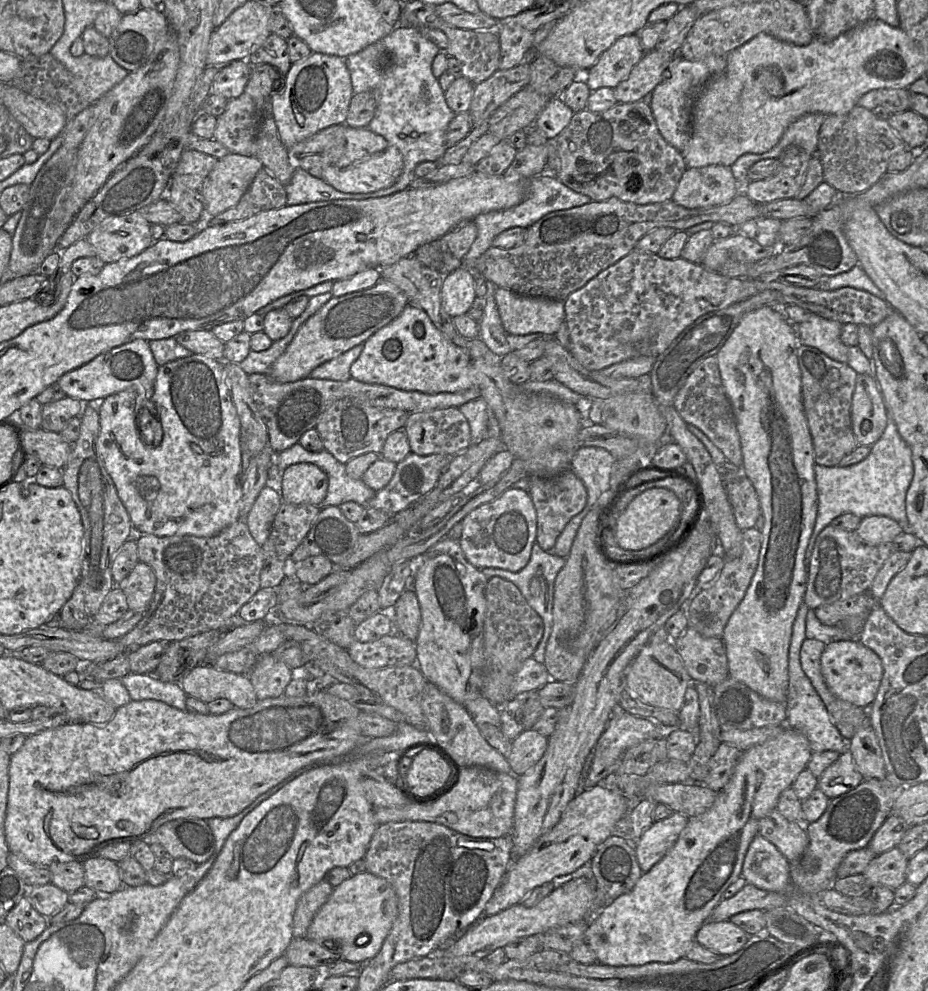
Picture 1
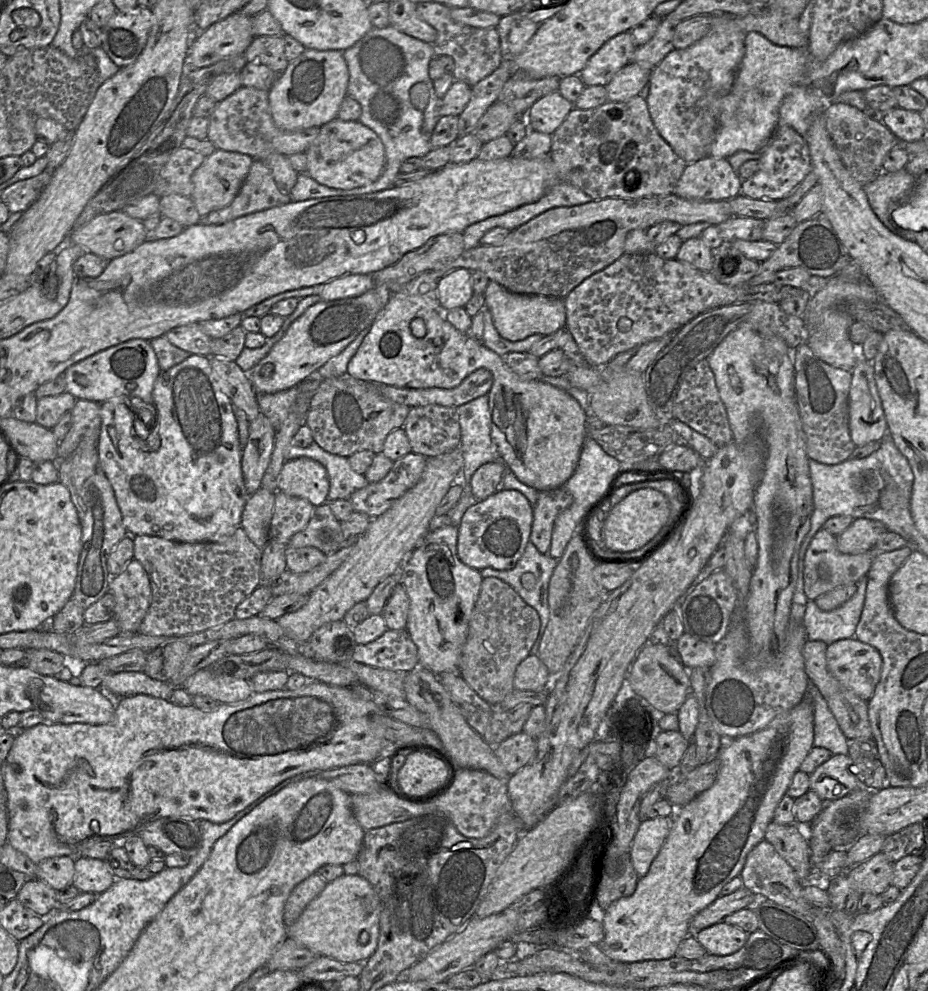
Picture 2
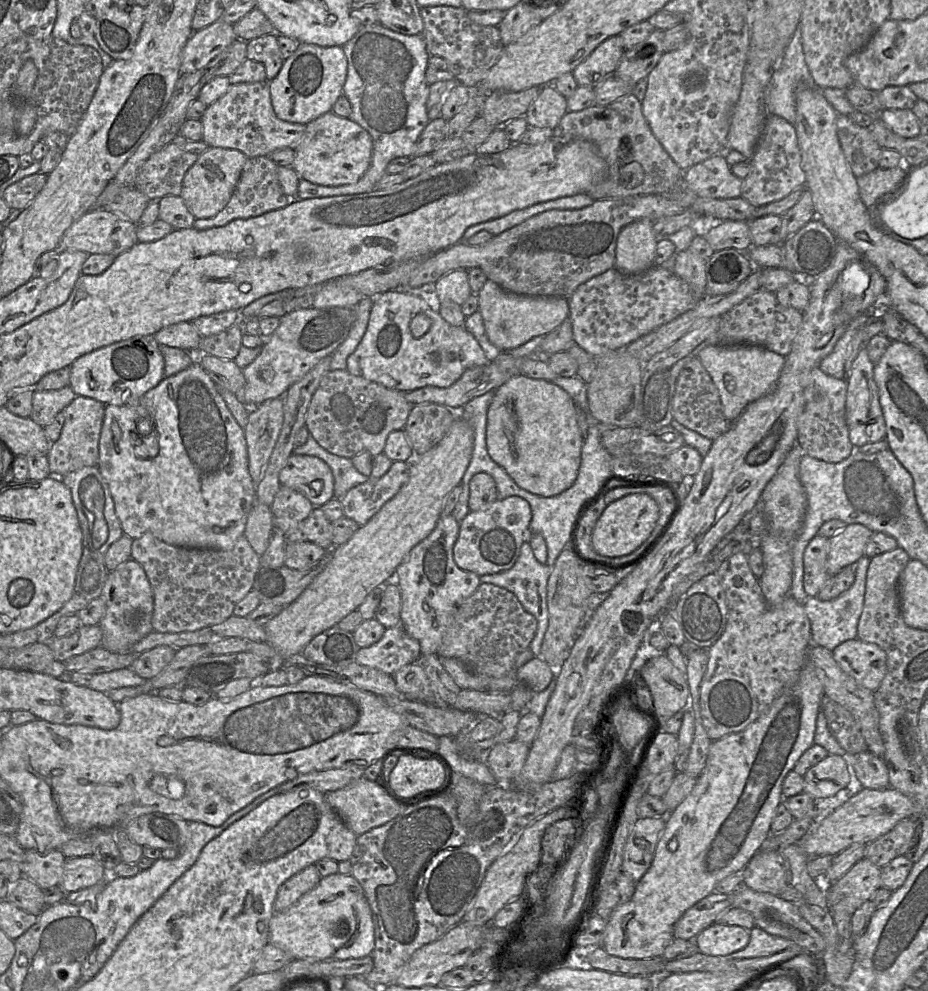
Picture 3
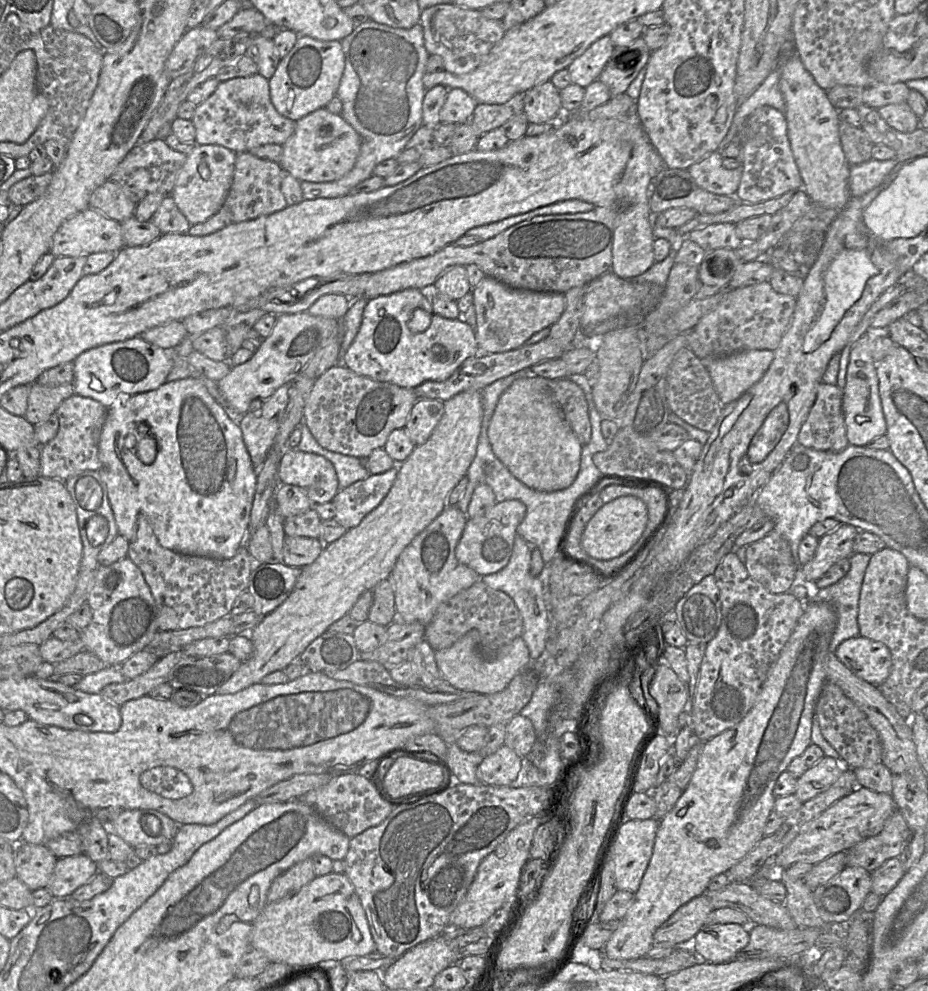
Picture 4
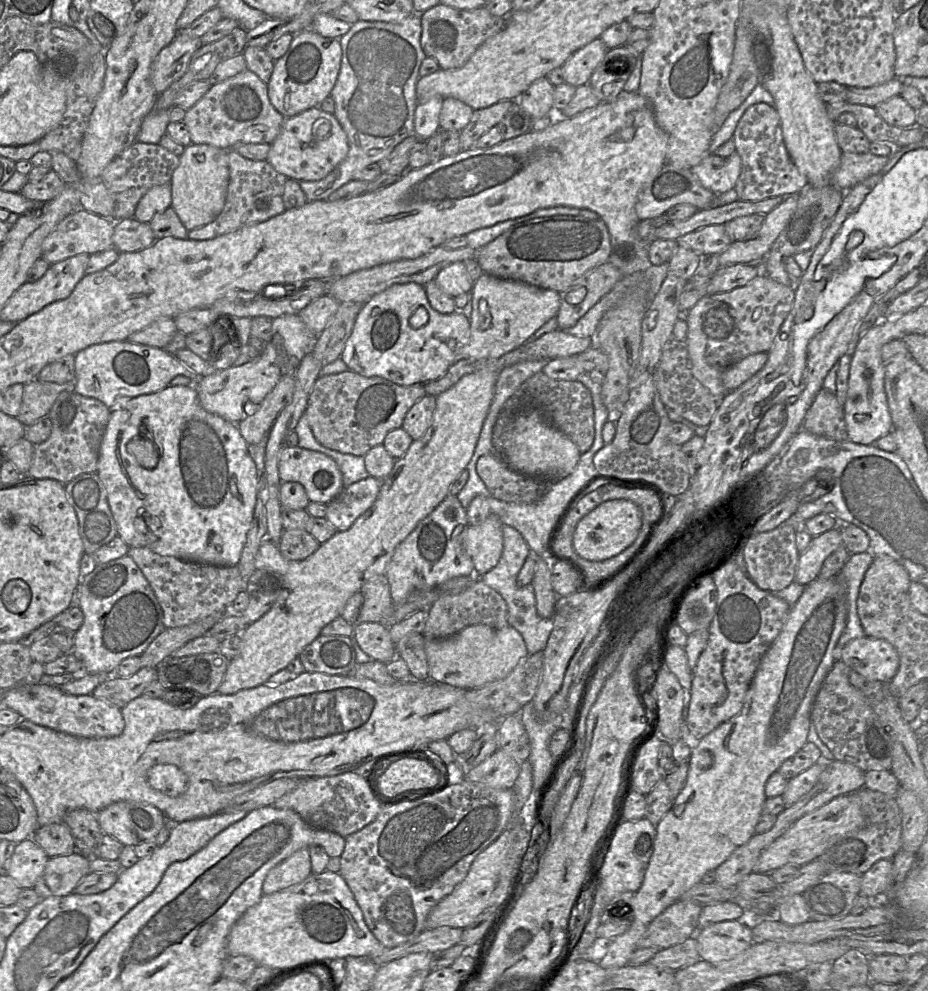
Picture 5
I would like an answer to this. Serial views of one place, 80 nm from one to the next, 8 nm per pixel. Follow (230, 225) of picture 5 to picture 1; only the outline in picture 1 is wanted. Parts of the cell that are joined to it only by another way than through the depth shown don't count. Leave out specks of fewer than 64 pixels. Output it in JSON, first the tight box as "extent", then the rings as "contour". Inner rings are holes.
{"extent":[206,168,286,225],"contour":[[[262,168],[234,207],[213,217],[206,217],[206,223],[222,225],[244,220],[267,210],[282,208],[286,202],[285,186],[267,169]]]}

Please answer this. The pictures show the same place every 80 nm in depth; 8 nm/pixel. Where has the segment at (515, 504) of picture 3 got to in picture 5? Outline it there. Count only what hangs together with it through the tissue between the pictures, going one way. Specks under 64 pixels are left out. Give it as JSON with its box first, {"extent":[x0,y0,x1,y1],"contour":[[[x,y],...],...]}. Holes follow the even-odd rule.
{"extent":[462,513,504,575],"contour":[[[494,513],[479,525],[469,525],[462,533],[462,545],[478,574],[484,575],[499,562],[503,552],[504,524]]]}

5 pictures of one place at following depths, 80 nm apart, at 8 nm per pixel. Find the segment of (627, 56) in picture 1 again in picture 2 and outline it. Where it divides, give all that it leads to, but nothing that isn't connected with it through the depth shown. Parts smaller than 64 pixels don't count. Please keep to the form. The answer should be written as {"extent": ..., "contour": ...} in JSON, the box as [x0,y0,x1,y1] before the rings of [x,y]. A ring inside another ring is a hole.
{"extent":[578,31,636,86],"contour":[[[629,31],[620,33],[604,43],[578,75],[585,86],[606,86],[618,71],[631,62],[636,48]]]}

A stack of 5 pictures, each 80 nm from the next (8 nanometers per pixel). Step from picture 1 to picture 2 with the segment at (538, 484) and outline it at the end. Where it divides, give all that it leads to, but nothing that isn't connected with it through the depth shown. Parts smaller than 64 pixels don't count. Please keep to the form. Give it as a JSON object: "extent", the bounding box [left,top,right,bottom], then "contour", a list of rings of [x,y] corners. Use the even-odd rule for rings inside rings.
{"extent":[530,486,572,553],"contour":[[[562,486],[551,490],[539,491],[537,502],[533,506],[530,542],[535,545],[540,553],[548,553],[554,521],[572,502],[572,495]]]}

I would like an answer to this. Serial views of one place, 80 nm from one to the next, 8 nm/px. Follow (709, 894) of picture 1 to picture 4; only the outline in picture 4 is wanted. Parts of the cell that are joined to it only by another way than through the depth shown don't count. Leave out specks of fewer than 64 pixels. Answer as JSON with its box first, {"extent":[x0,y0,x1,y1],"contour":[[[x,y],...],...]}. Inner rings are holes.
{"extent":[603,600,837,960],"contour":[[[807,600],[804,602],[804,611],[799,618],[792,634],[782,648],[777,659],[770,666],[766,679],[763,682],[756,700],[747,715],[734,727],[725,730],[710,740],[702,744],[702,748],[697,760],[696,769],[687,787],[676,802],[675,806],[662,819],[659,820],[652,857],[648,867],[642,877],[639,889],[634,893],[633,904],[628,909],[626,915],[620,922],[620,926],[614,931],[612,936],[603,947],[603,954],[611,959],[633,960],[645,957],[650,948],[654,945],[653,937],[655,931],[682,905],[691,899],[703,895],[708,889],[708,883],[714,876],[725,873],[732,866],[737,864],[750,852],[755,845],[764,837],[763,829],[770,813],[774,810],[775,796],[773,789],[781,773],[787,770],[790,762],[801,755],[812,743],[811,731],[812,721],[815,714],[815,706],[822,687],[826,682],[825,657],[829,652],[829,644],[837,625],[837,614],[833,606],[827,602],[819,600]]]}

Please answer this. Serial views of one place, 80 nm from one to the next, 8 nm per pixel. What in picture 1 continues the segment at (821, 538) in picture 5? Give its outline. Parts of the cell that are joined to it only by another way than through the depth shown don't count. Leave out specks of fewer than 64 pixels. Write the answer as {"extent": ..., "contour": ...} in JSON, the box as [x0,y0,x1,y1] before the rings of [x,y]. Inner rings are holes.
{"extent":[856,516,902,546],"contour":[[[886,516],[863,517],[856,529],[858,539],[869,546],[889,543],[902,532],[901,526]]]}

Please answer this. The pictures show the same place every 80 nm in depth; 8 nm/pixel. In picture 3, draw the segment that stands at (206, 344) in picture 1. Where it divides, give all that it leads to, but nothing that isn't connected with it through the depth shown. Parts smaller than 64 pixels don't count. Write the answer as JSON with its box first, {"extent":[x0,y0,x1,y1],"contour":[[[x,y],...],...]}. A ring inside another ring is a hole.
{"extent":[152,322,202,353],"contour":[[[191,322],[173,324],[159,330],[152,337],[158,345],[166,345],[190,353],[198,351],[202,339]]]}

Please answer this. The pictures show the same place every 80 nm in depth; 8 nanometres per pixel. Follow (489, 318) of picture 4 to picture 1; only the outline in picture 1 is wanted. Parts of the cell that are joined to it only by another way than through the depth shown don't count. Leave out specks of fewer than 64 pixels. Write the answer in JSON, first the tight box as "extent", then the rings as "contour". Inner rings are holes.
{"extent":[494,287,565,337],"contour":[[[501,287],[496,288],[494,297],[503,328],[509,334],[539,333],[545,337],[554,337],[560,325],[565,321],[562,301],[522,296]]]}

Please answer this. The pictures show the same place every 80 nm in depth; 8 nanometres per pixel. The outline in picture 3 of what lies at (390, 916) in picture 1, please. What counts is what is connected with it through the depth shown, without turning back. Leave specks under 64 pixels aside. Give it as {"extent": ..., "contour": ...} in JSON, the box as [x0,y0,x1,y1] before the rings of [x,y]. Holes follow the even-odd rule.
{"extent":[269,874,375,960],"contour":[[[332,874],[321,878],[319,884],[305,893],[296,903],[282,912],[275,912],[269,923],[269,943],[288,952],[294,959],[307,960],[346,960],[369,956],[375,947],[373,914],[359,882],[352,875]]]}

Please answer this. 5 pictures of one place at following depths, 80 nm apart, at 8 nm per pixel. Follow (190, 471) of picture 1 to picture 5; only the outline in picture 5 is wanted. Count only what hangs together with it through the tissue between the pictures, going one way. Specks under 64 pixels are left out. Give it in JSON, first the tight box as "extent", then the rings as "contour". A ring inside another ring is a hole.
{"extent":[96,385,259,567],"contour":[[[194,385],[167,386],[155,393],[121,401],[116,407],[111,408],[111,415],[99,449],[96,469],[96,474],[106,491],[107,502],[116,523],[117,535],[128,547],[145,547],[161,556],[172,556],[181,560],[195,561],[215,566],[232,567],[237,565],[246,542],[247,534],[251,528],[259,489],[259,473],[250,456],[248,446],[236,424],[203,409]],[[136,435],[143,438],[147,437],[155,445],[158,452],[158,463],[155,468],[148,470],[141,467],[135,457],[127,451],[127,443]]]}

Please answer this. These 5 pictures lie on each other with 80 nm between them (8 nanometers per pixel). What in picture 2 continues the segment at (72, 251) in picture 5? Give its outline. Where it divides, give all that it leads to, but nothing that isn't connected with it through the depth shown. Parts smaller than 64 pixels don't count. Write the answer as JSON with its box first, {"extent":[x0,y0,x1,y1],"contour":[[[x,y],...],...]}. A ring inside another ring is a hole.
{"extent":[68,211,146,261],"contour":[[[122,211],[98,215],[68,236],[69,244],[79,245],[108,261],[132,252],[146,240],[142,221]]]}

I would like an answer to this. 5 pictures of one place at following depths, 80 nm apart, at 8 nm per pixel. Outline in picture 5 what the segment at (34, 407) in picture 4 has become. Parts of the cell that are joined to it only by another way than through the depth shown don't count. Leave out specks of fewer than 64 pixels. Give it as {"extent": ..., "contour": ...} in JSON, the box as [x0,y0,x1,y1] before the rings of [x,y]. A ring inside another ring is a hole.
{"extent":[16,379,74,426],"contour":[[[34,379],[24,384],[22,403],[16,417],[24,426],[29,426],[47,416],[56,398],[62,392],[73,392],[74,382],[58,384]]]}

